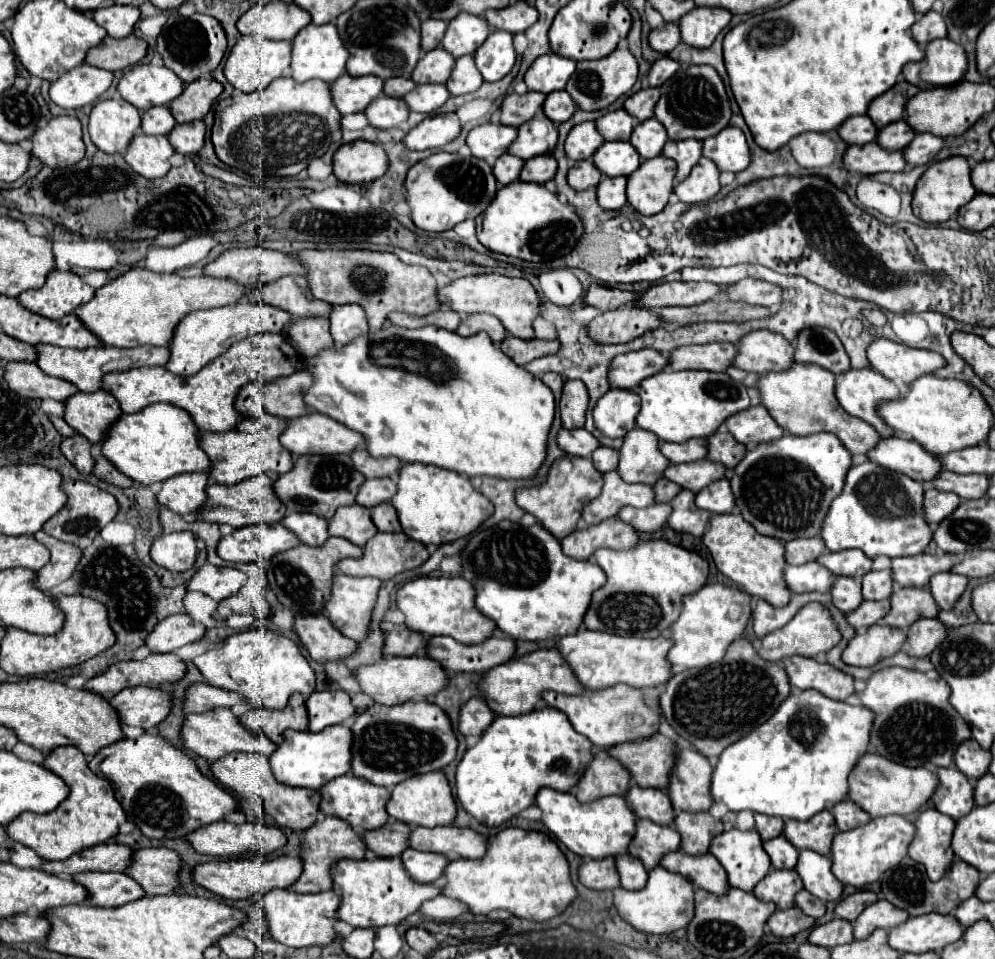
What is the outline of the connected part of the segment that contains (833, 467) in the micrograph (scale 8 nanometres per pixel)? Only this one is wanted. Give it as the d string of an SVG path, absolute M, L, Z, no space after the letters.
M830 432L812 436L786 434L778 440L764 442L750 450L734 468L730 484L736 508L764 536L780 542L814 538L822 530L832 500L842 492L850 466L852 454Z

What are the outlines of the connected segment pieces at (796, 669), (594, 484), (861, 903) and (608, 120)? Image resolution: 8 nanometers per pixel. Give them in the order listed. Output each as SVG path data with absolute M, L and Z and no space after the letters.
M792 656L788 660L782 660L782 664L786 668L790 684L798 690L812 688L832 700L846 700L856 692L854 678L842 670L836 670L828 662L820 664L812 658Z
M568 456L562 460L556 460L550 468L548 480L540 486L534 488L524 488L516 492L516 504L530 512L532 516L538 518L538 522L552 532L558 540L562 540L564 536L572 534L578 526L578 520L582 516L582 508L584 504L588 504L590 500L598 498L598 494L602 492L604 480L602 474L594 468L592 458L576 458L576 456Z
M862 890L862 892L856 892L848 898L844 898L838 906L836 906L836 916L838 918L844 918L848 922L854 922L858 916L860 916L860 910L864 910L866 906L874 904L878 900L878 894L872 892L872 890Z
M614 110L596 120L596 130L604 140L630 140L636 120L626 114L626 110Z

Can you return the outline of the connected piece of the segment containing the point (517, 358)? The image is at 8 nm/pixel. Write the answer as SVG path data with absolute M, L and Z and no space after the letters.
M508 336L502 342L504 354L508 354L518 366L524 366L536 358L556 354L560 350L560 340L520 340Z

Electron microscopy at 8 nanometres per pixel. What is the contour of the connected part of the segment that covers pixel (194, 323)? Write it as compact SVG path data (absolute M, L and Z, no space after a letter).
M240 300L236 304L228 304L222 308L208 308L208 310L196 310L184 316L184 320L176 326L174 340L170 342L170 362L166 364L166 370L180 376L192 376L200 372L206 364L212 362L212 358L222 356L228 346L254 336L254 334L282 334L286 326L292 322L292 314L286 310L280 310L266 302L252 302L252 300Z

